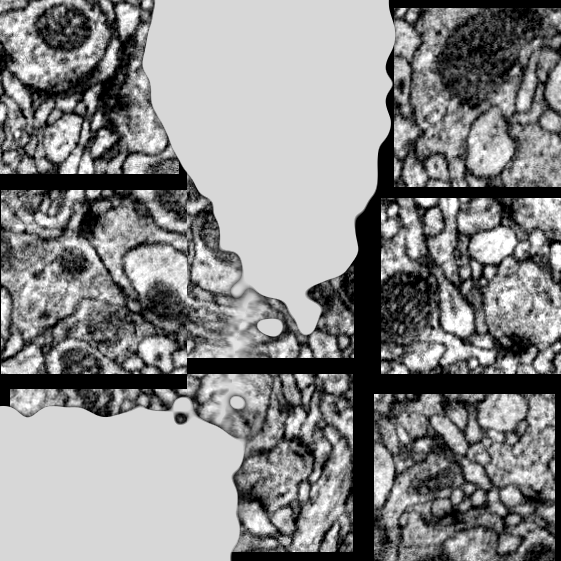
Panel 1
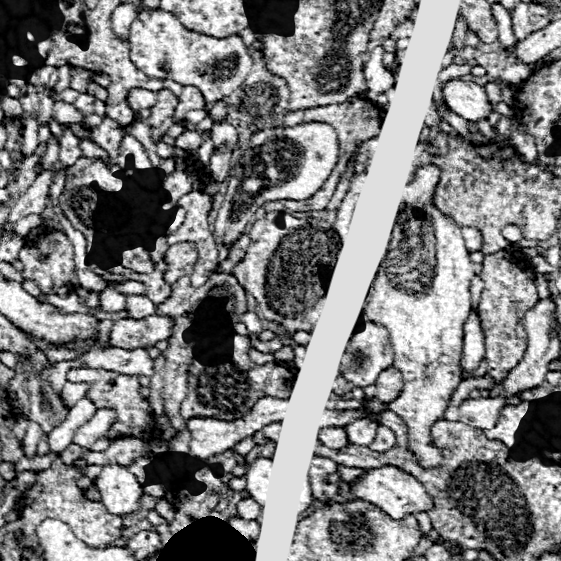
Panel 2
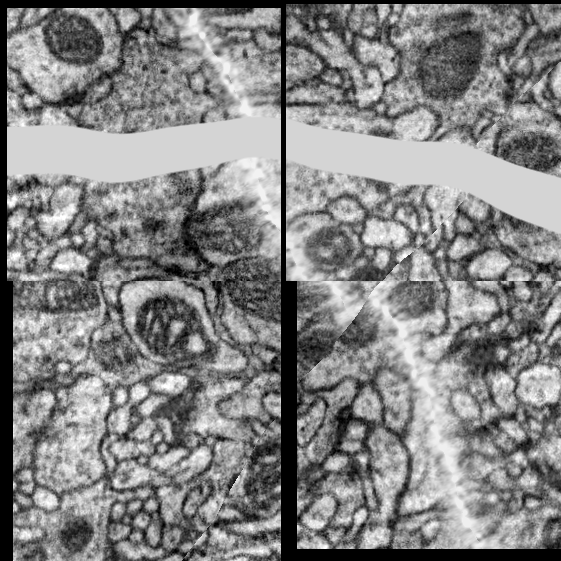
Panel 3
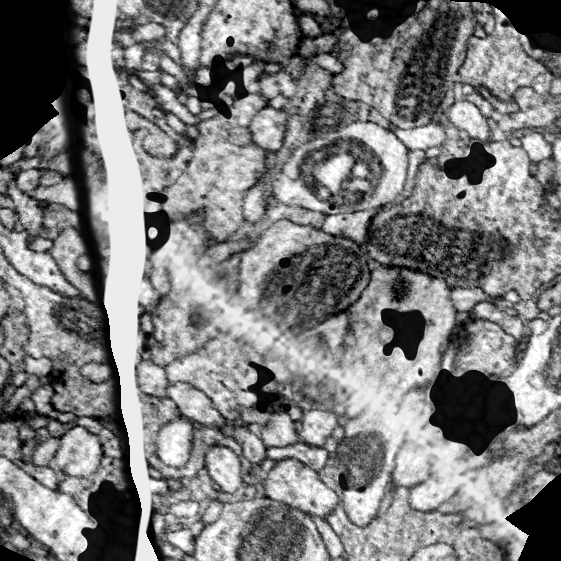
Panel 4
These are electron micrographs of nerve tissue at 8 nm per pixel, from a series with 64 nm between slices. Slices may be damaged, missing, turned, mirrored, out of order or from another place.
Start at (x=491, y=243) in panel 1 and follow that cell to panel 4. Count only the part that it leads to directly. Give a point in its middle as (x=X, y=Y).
(x=224, y=468)

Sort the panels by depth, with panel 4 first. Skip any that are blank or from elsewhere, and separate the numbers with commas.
4, 3, 2, 1

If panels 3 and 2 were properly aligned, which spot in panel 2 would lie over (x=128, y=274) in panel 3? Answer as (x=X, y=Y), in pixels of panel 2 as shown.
(x=346, y=139)

